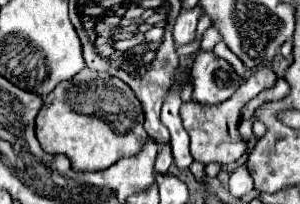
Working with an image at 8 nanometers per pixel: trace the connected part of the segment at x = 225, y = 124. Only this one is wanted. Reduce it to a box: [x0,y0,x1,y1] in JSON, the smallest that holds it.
[181,66,277,164]

